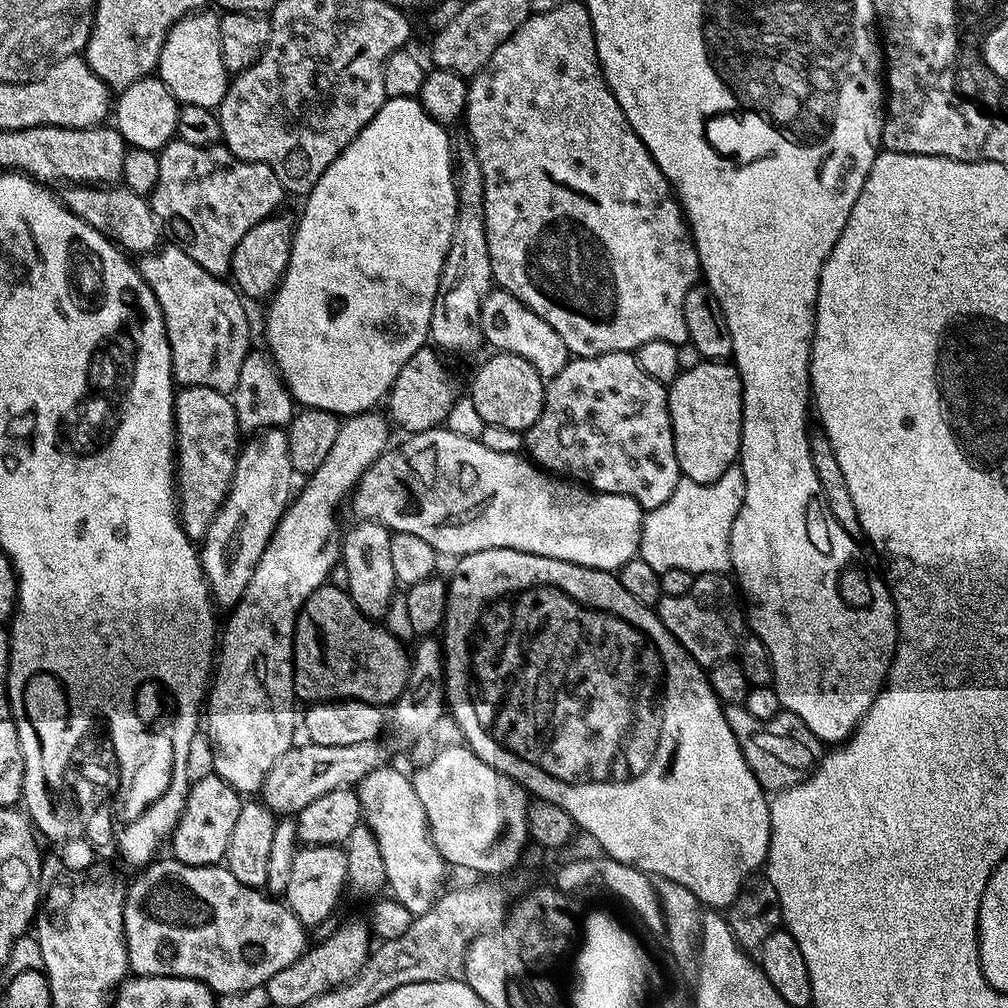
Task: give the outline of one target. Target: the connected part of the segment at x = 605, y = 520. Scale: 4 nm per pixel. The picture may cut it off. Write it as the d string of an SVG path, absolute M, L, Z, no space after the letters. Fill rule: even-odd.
M447 426L431 428L425 432L413 432L407 437L405 444L389 447L381 456L364 471L362 478L352 489L350 505L352 504L353 517L361 520L373 520L382 526L386 526L392 532L405 532L414 534L414 538L422 538L422 542L430 542L430 546L437 554L444 552L451 558L459 558L477 552L478 550L490 550L491 548L509 548L510 550L522 550L530 554L538 554L546 558L558 558L562 562L570 562L587 568L597 568L603 572L615 573L626 562L637 559L640 550L640 531L644 525L645 509L641 508L634 498L622 494L610 494L598 492L587 486L581 486L575 482L569 482L555 474L549 474L543 468L537 466L531 459L514 452L499 452L490 450L478 438L471 440L462 434L454 434Z

